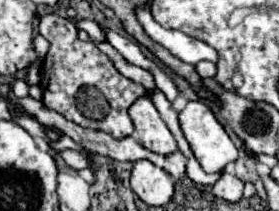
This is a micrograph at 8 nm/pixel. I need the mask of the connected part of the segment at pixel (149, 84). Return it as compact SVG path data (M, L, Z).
M108 41L96 43L96 45L110 57L110 61L114 63L114 67L116 67L124 77L128 77L128 79L132 79L132 81L136 81L136 83L142 83L142 85L148 89L148 93L154 93L154 91L156 91L154 77L152 77L148 71L144 71L144 69L140 69L140 67L128 63Z

